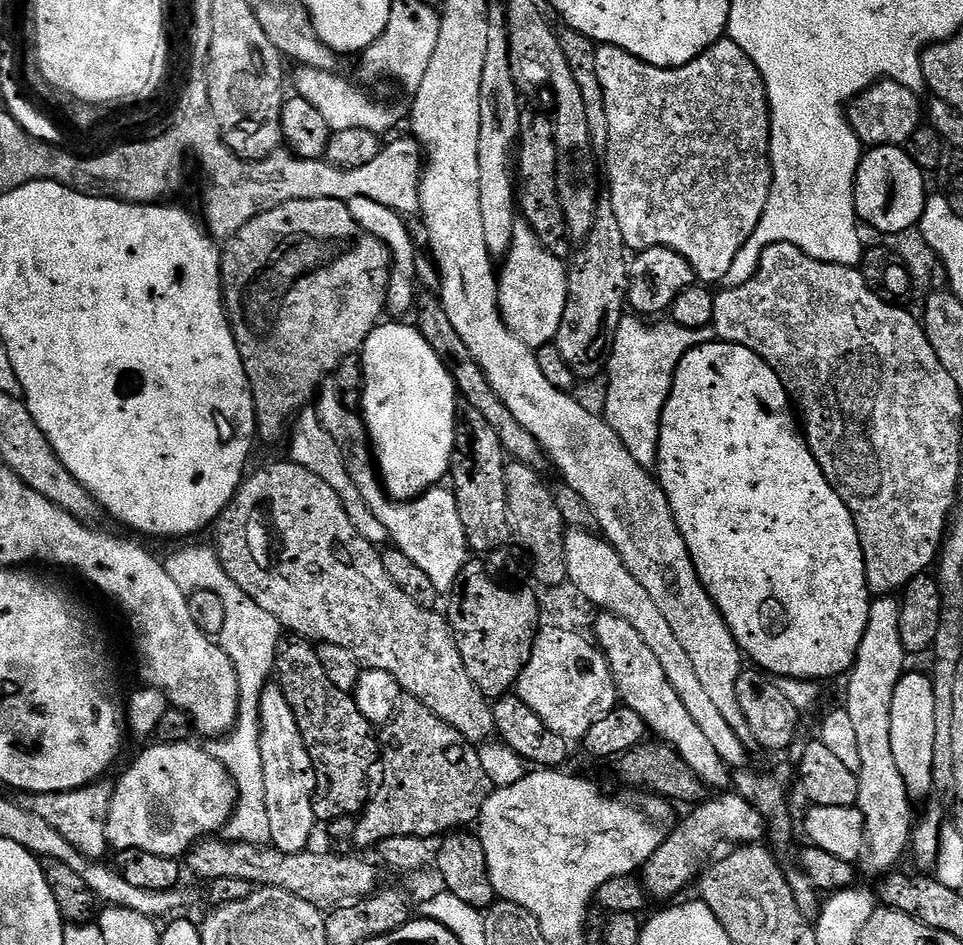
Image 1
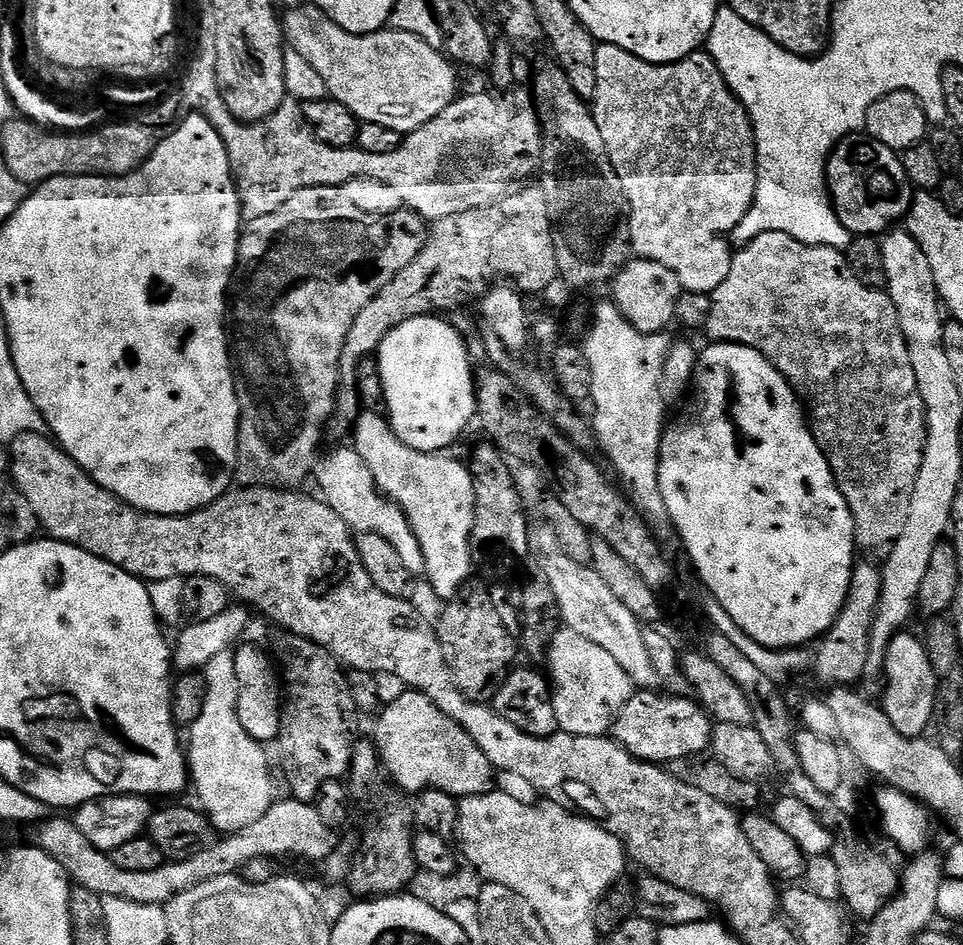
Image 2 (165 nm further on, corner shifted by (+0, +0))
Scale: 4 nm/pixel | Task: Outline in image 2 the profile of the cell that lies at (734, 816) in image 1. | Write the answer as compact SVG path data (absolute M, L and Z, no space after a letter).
M857 563L852 569L846 602L830 630L824 633L815 649L814 676L827 686L856 686L865 679L866 658L870 658L870 630L882 594L883 571L872 564Z

